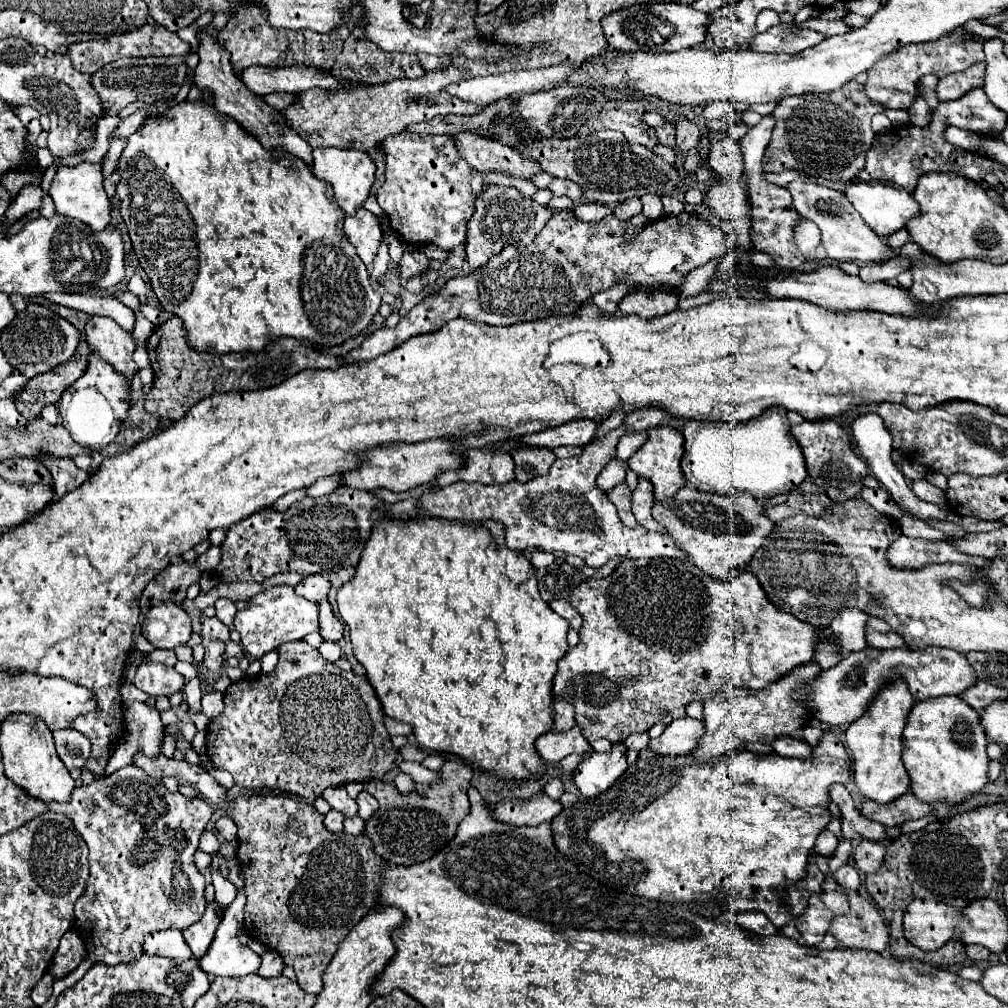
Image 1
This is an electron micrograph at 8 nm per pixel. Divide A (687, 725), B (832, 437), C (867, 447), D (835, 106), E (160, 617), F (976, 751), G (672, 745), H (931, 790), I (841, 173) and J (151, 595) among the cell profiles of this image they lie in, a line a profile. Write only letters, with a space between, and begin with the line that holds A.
A G
B
C
D I
E
F H
J

